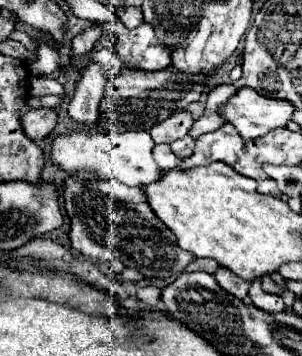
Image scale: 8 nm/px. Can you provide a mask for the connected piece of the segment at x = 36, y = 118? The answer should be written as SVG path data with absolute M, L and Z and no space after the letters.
M30 109L28 113L22 113L20 123L24 129L24 135L36 143L48 137L48 133L56 127L56 111L54 109Z

